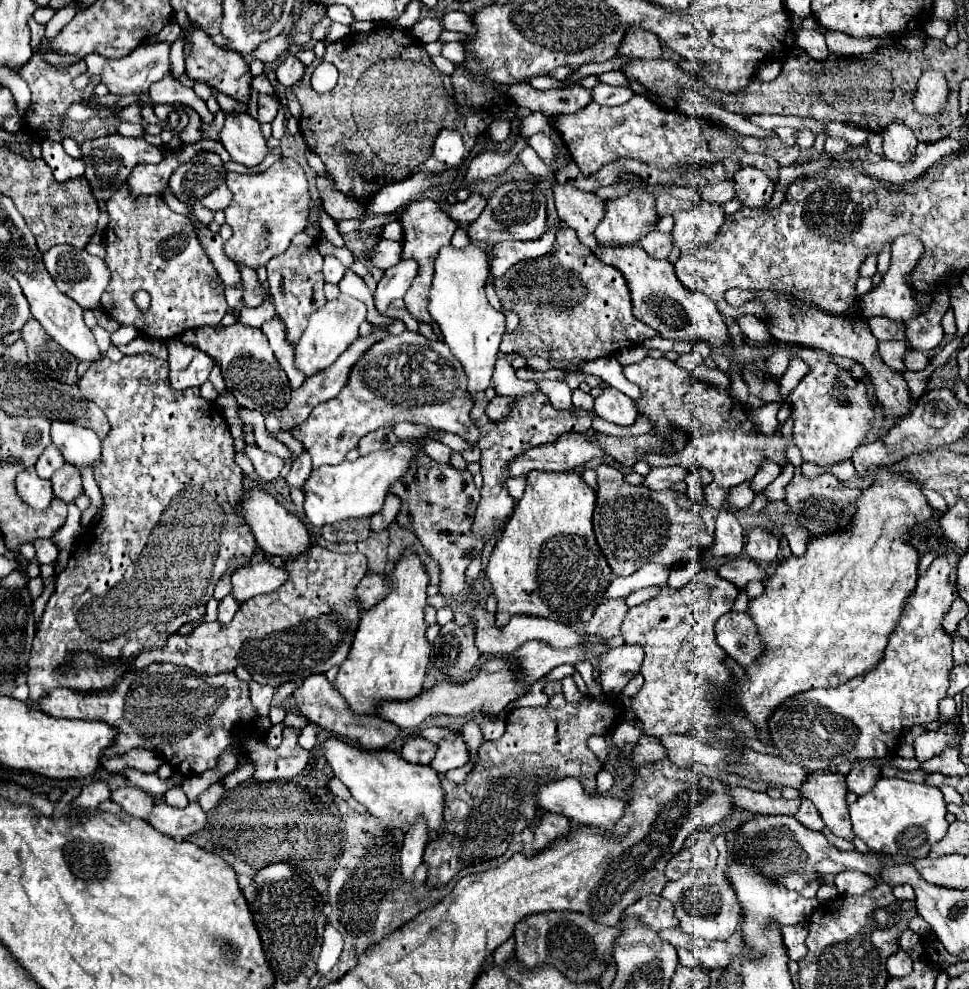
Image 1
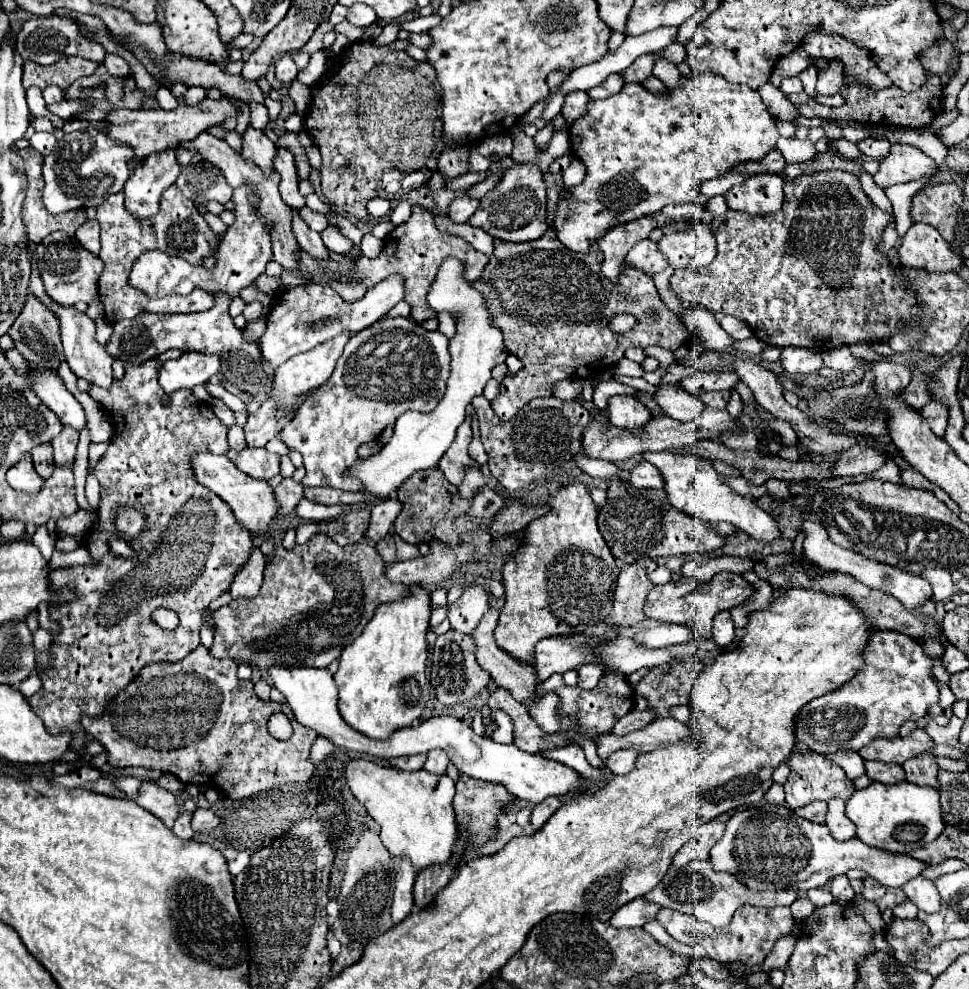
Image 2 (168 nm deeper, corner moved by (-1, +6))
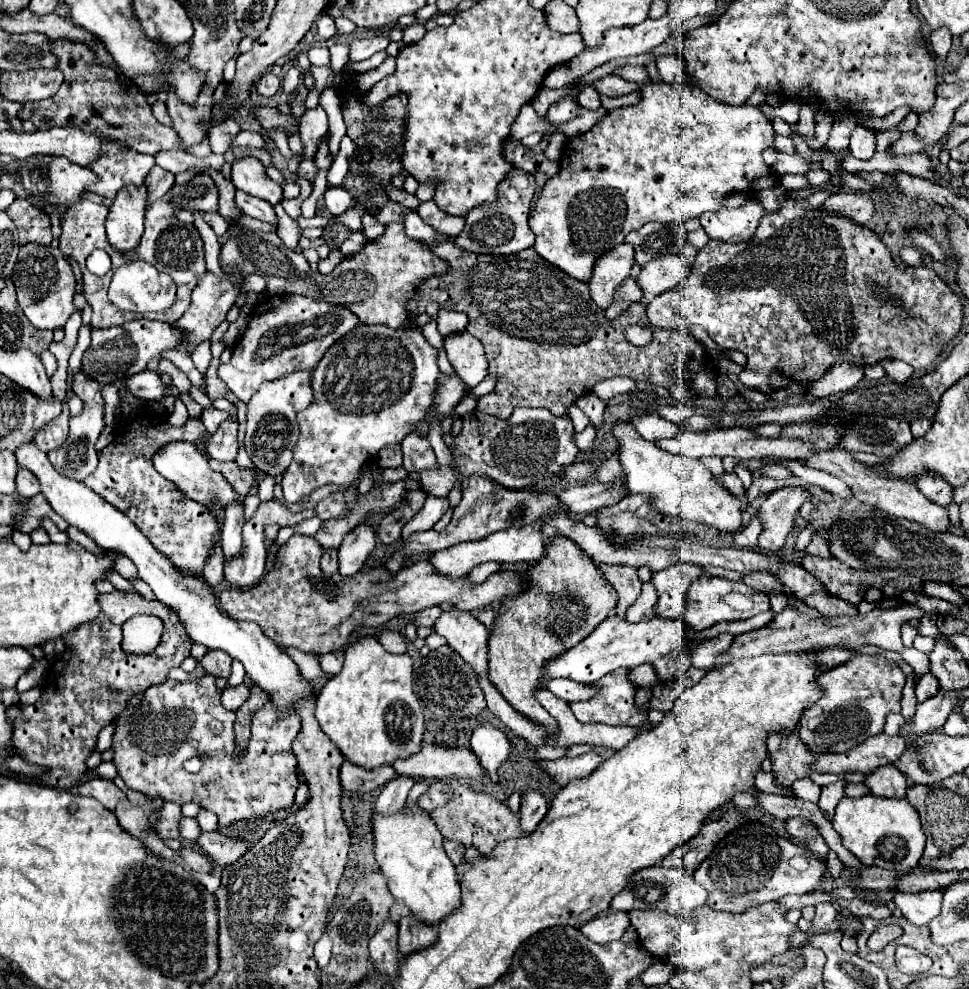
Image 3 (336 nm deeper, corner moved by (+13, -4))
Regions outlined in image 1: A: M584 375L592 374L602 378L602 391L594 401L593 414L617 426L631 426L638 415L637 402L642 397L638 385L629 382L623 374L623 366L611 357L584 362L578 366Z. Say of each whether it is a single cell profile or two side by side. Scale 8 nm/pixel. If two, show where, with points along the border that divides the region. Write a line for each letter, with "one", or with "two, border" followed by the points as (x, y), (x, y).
A: two, border (603, 386), (612, 386), (622, 391), (636, 403)

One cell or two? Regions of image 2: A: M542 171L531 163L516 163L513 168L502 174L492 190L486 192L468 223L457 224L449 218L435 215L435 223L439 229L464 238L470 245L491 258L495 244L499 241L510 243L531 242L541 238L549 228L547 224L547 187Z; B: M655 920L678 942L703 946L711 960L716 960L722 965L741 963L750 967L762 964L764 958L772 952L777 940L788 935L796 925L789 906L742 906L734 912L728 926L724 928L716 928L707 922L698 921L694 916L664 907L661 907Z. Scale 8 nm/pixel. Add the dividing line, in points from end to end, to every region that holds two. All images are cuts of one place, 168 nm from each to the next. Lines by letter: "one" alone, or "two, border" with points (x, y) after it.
A: two, border (466, 223), (487, 231), (498, 241)
B: one

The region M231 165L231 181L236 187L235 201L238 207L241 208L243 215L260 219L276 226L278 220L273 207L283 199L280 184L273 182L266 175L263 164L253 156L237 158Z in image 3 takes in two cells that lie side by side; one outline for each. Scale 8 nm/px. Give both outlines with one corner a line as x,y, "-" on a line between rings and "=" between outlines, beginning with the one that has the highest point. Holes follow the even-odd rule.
253,156
237,158
231,165
231,181
236,189
266,200
273,207
281,202
283,195
280,184
273,182
266,175
265,168
258,158
=
236,189
235,201
238,207
241,208
243,215
277,225
278,220
274,208
266,200
261,200
251,196
251,194
246,194
243,190

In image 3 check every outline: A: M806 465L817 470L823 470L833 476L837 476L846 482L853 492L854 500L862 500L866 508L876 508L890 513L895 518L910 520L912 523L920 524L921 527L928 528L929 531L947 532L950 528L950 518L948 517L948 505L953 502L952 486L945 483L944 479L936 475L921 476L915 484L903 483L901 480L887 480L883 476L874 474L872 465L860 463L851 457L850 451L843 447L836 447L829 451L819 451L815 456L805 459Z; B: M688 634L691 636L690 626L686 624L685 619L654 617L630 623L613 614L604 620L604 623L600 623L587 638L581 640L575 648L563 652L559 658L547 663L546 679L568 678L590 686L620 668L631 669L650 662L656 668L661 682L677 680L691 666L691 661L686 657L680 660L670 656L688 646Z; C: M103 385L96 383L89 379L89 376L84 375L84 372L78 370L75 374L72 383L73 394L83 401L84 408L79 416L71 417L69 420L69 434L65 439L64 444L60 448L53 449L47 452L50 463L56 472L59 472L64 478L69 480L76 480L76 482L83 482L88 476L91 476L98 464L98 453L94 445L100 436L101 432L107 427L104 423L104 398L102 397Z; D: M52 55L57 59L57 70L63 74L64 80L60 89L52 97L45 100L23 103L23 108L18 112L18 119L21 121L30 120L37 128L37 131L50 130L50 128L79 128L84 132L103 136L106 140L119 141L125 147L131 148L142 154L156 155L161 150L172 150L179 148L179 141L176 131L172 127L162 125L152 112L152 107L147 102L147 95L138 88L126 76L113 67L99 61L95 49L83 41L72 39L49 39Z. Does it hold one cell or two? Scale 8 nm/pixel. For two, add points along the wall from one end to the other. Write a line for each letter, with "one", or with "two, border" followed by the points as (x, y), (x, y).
A: two, border (914, 485), (932, 501), (946, 507)
B: one
C: one
D: one

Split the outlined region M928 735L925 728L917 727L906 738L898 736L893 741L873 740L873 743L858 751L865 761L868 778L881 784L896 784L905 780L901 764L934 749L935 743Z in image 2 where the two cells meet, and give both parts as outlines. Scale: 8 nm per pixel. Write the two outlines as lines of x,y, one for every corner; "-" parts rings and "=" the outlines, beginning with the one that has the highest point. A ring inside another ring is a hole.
917,727
906,738
898,736
893,738
893,741
873,740
873,743
858,751
858,754
864,761
880,761
885,764
901,765
911,758
922,756
922,754
934,749
935,743
928,735
925,728
=
865,761
866,775
873,782
880,782
881,784
896,784
901,780
905,780
904,769
902,765
888,763
885,764
880,761

